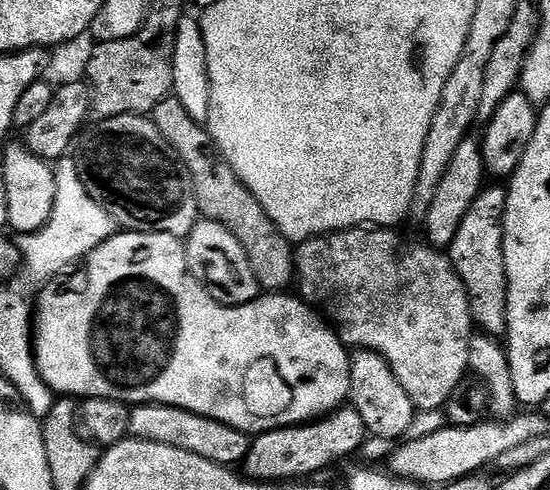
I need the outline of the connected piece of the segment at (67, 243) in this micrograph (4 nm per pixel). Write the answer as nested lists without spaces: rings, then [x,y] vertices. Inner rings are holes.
[[[74,156],[62,157],[54,166],[57,195],[53,203],[53,215],[44,229],[28,233],[18,242],[21,261],[35,277],[51,277],[62,269],[70,270],[74,261],[82,262],[101,243],[111,240],[113,222],[105,210],[89,206],[85,187],[79,181],[79,172]],[[23,241],[23,242],[22,242]]]

